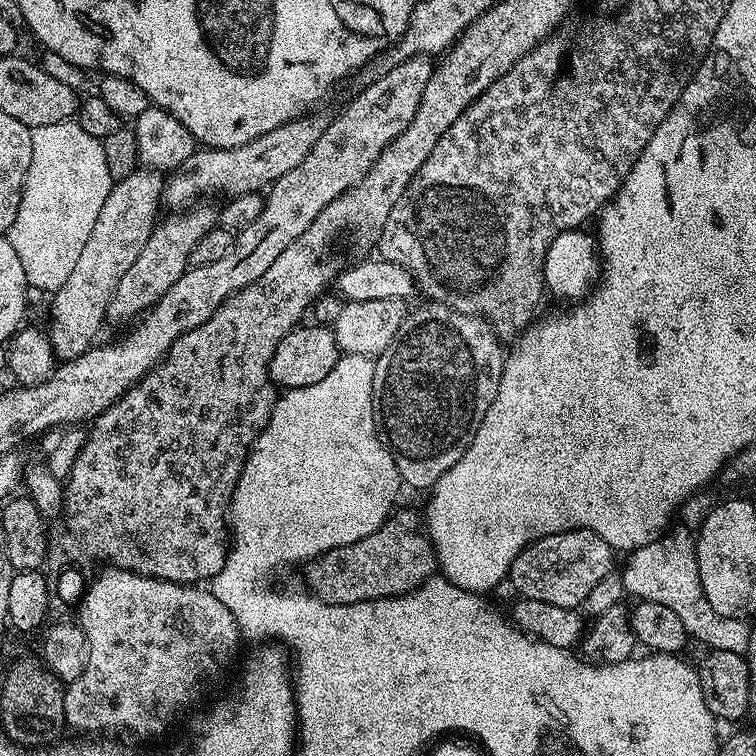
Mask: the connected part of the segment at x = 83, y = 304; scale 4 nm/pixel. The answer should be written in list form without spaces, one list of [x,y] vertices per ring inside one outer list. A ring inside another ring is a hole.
[[[141,167],[135,170],[128,177],[113,183],[110,194],[106,194],[106,202],[102,202],[102,210],[98,212],[98,222],[94,222],[94,230],[90,238],[86,238],[86,246],[82,246],[82,254],[78,254],[78,262],[74,262],[74,270],[70,270],[70,278],[62,282],[62,286],[51,297],[52,317],[48,320],[46,335],[52,343],[52,352],[56,355],[57,361],[73,360],[93,347],[96,335],[100,327],[105,327],[108,319],[108,307],[110,298],[126,270],[142,254],[142,246],[146,246],[146,238],[150,238],[153,228],[158,223],[156,211],[161,211],[162,197],[166,180],[159,171],[151,168]]]

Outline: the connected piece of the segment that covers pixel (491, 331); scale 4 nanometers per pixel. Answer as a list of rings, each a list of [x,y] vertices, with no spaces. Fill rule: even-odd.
[[[447,303],[424,304],[421,308],[416,308],[407,313],[394,338],[394,342],[385,352],[381,352],[375,357],[376,373],[374,374],[374,386],[372,387],[372,398],[376,409],[376,418],[378,421],[378,431],[385,444],[392,450],[392,457],[400,471],[401,481],[412,488],[431,489],[438,480],[446,474],[462,454],[474,442],[478,430],[482,426],[482,418],[486,418],[486,410],[490,410],[490,402],[494,402],[494,394],[498,394],[498,382],[502,378],[504,369],[504,357],[506,348],[503,348],[501,337],[497,336],[495,328],[484,319],[483,316],[467,316],[463,312],[453,310]]]

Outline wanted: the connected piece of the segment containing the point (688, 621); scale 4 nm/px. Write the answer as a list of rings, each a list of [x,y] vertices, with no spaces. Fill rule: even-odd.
[[[678,526],[669,529],[663,536],[656,539],[647,546],[639,547],[632,552],[625,560],[626,566],[621,569],[622,582],[625,593],[636,596],[638,600],[648,600],[661,602],[664,606],[669,606],[670,610],[681,619],[689,637],[708,644],[708,648],[716,651],[729,650],[730,653],[745,655],[749,648],[750,634],[754,631],[747,619],[734,619],[729,616],[720,616],[717,611],[710,606],[709,599],[705,597],[702,590],[701,571],[698,570],[696,536],[693,531],[685,526]]]

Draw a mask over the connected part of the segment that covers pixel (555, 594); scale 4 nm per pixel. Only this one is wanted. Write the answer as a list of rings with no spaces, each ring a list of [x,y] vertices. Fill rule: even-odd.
[[[588,528],[550,534],[535,540],[521,552],[510,573],[510,584],[526,600],[546,602],[550,606],[579,609],[602,578],[613,571],[614,550]]]

